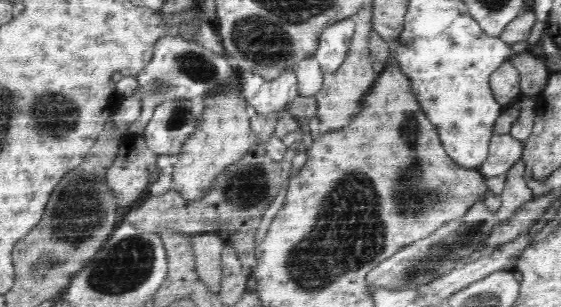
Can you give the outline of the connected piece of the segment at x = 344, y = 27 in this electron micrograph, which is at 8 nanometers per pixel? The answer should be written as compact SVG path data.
M354 17L334 21L334 25L324 29L314 56L325 74L334 73L346 61L355 29Z

